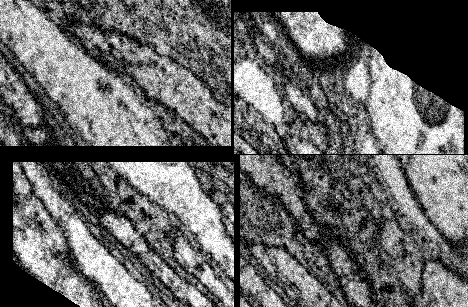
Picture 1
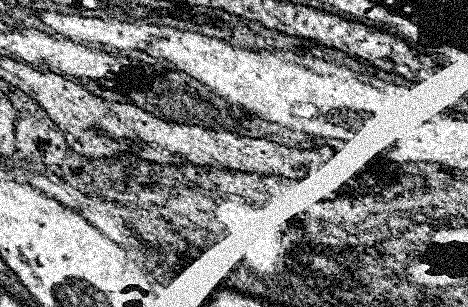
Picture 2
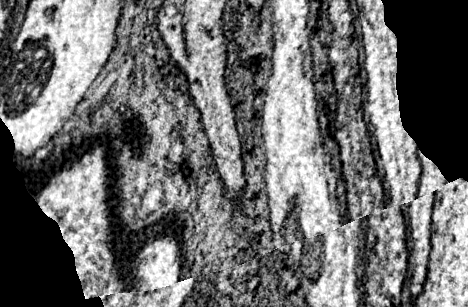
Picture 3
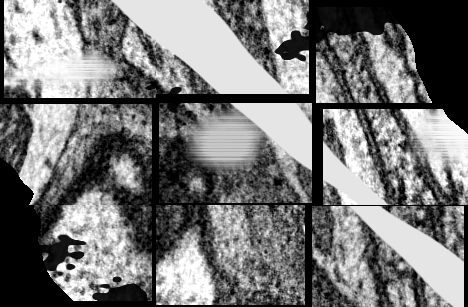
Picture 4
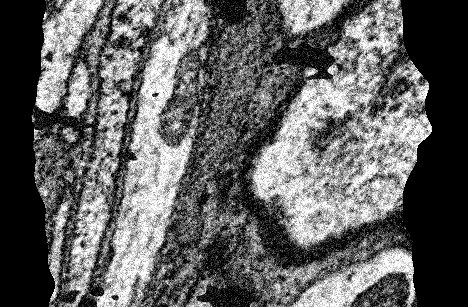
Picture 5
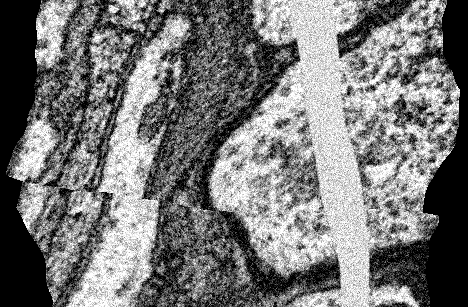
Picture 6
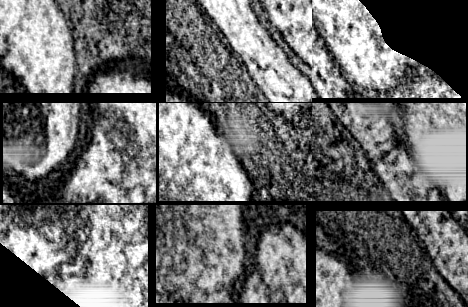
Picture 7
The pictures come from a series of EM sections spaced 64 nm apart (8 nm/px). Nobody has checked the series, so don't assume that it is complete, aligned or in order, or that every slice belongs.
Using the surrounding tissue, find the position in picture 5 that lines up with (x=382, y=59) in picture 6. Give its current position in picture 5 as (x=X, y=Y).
(x=364, y=52)

